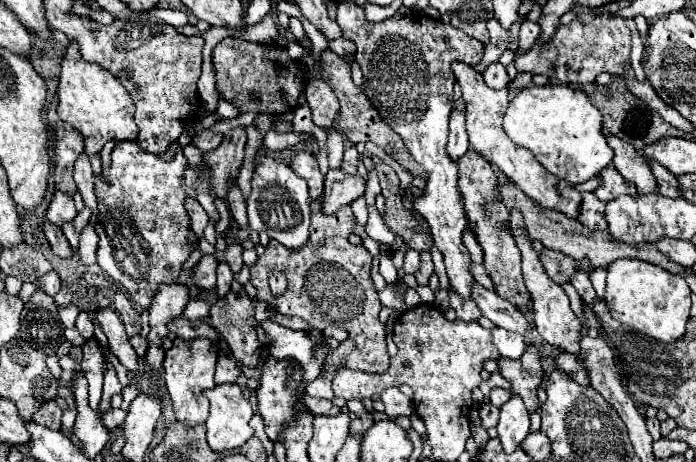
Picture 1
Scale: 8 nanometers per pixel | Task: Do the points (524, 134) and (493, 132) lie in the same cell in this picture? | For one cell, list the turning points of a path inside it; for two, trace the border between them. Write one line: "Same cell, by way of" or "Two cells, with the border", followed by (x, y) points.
Two cells, with the border (511, 96), (506, 115), (503, 119), (504, 130), (518, 146), (528, 149), (533, 154), (533, 157), (545, 168)

